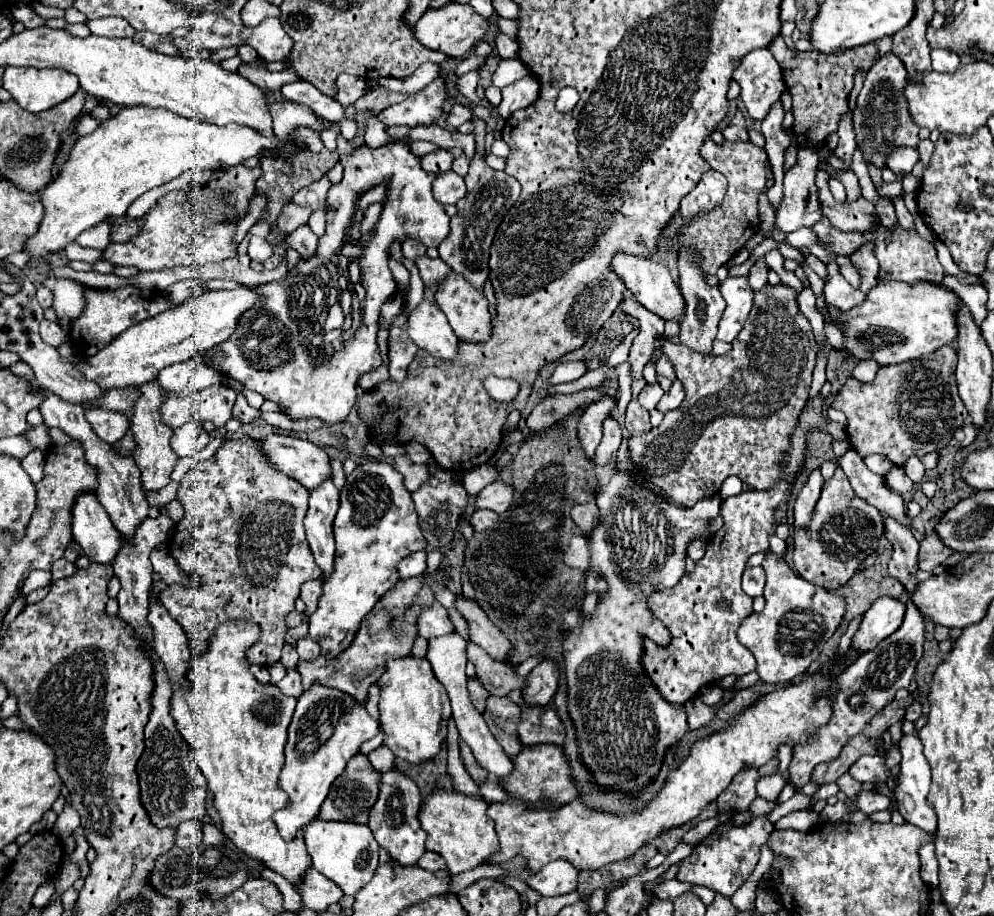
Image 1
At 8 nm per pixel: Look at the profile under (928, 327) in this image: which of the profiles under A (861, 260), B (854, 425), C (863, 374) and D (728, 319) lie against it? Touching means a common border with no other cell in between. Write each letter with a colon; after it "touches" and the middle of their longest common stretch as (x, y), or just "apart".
A: touches (873, 286)
B: touches (916, 357)
C: touches (872, 361)
D: apart

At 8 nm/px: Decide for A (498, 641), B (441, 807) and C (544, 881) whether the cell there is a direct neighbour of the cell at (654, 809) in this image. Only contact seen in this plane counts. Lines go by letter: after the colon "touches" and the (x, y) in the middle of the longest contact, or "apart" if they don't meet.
A: apart
B: touches (496, 833)
C: touches (558, 859)

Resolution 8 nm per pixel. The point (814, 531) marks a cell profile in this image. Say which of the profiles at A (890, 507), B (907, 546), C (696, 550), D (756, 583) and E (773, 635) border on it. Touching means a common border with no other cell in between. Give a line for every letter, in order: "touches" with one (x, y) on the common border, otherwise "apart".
A: touches (856, 493)
B: touches (884, 525)
C: apart
D: apart
E: touches (811, 581)

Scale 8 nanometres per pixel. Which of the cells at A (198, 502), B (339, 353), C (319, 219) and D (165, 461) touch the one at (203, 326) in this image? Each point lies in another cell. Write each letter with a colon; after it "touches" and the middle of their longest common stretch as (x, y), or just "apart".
A: apart
B: touches (237, 321)
C: apart
D: touches (147, 381)

